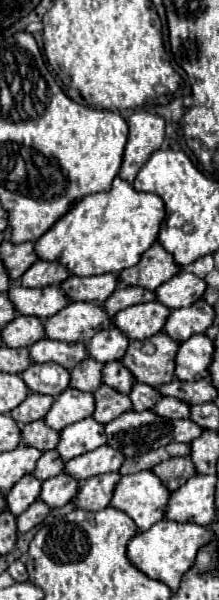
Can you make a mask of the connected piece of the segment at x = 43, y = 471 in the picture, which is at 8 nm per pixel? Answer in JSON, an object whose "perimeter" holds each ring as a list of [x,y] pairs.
{"perimeter":[[[48,450],[42,454],[42,458],[38,460],[36,468],[34,468],[34,476],[40,480],[48,480],[58,476],[60,472],[64,472],[64,460],[60,458],[60,454],[56,450]]]}

